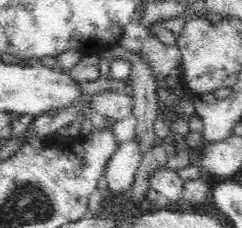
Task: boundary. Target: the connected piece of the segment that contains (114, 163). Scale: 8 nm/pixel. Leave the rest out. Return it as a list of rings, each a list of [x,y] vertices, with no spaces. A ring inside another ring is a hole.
[[[135,139],[119,144],[106,166],[106,183],[114,195],[129,193],[135,182],[135,175],[145,154]]]

